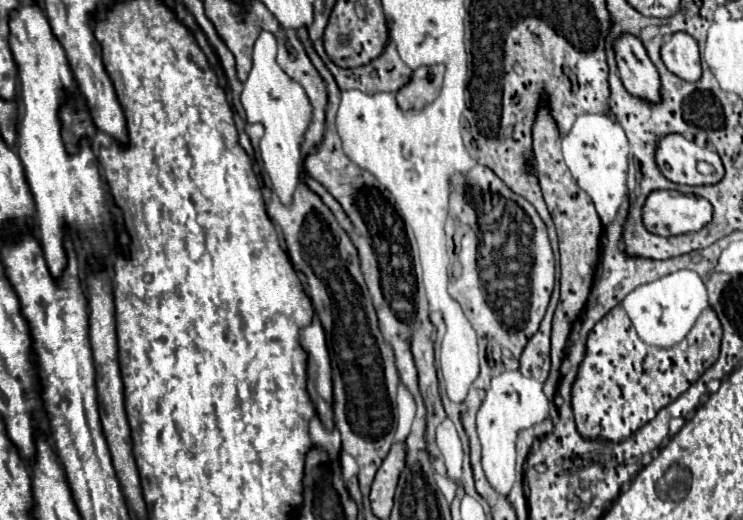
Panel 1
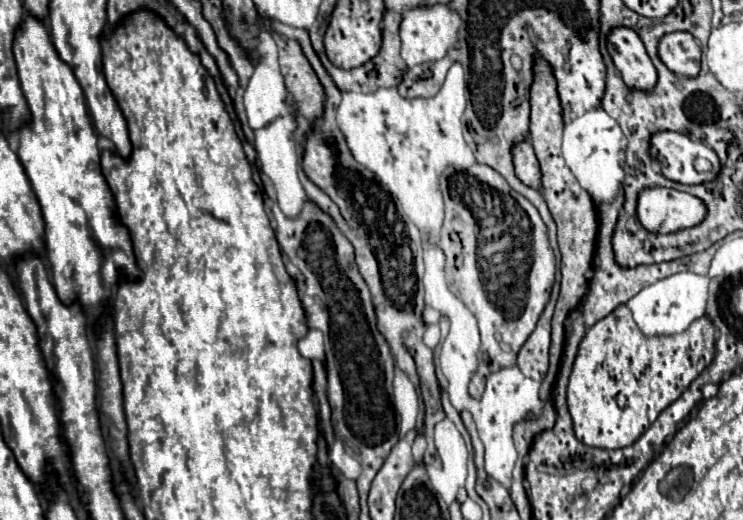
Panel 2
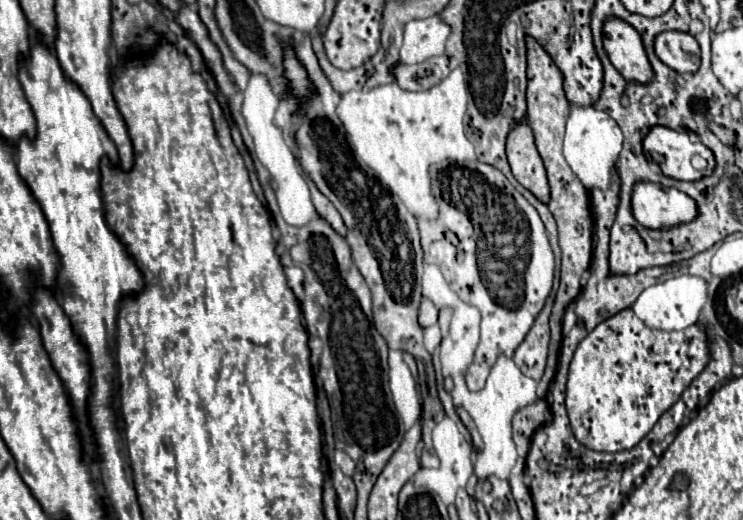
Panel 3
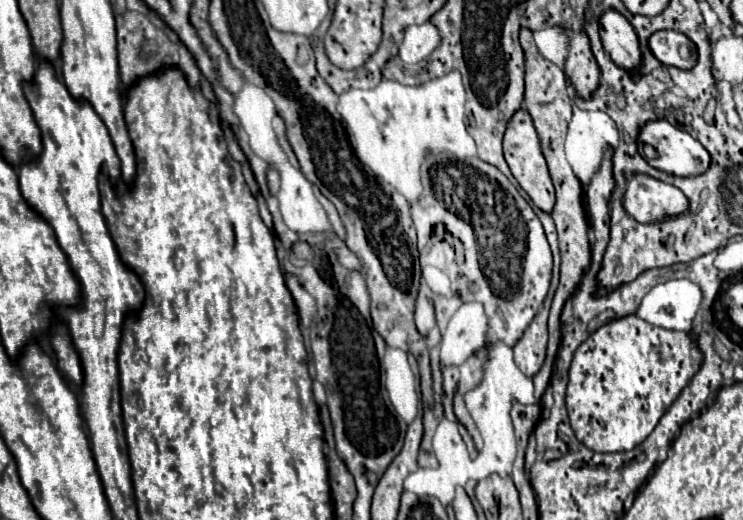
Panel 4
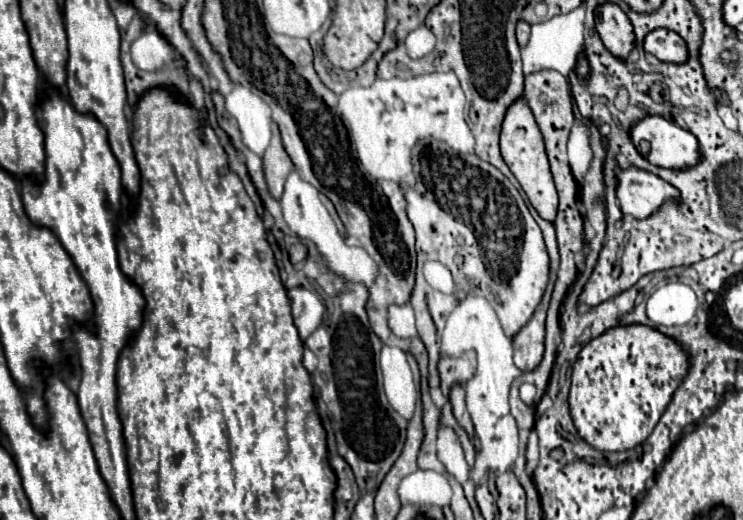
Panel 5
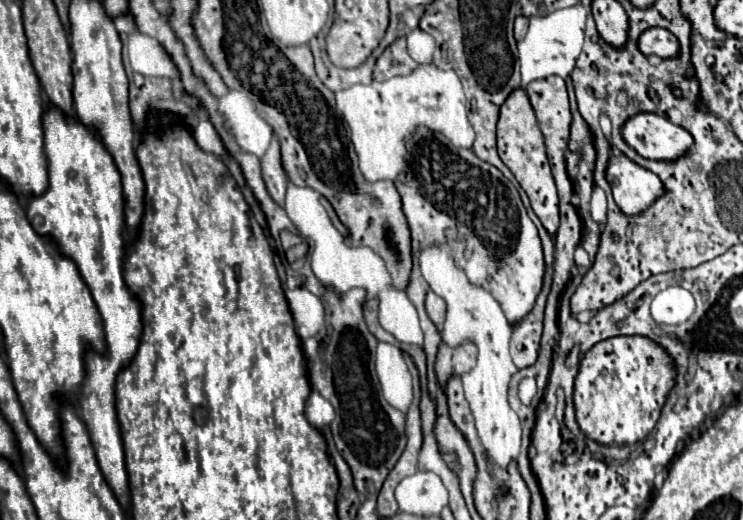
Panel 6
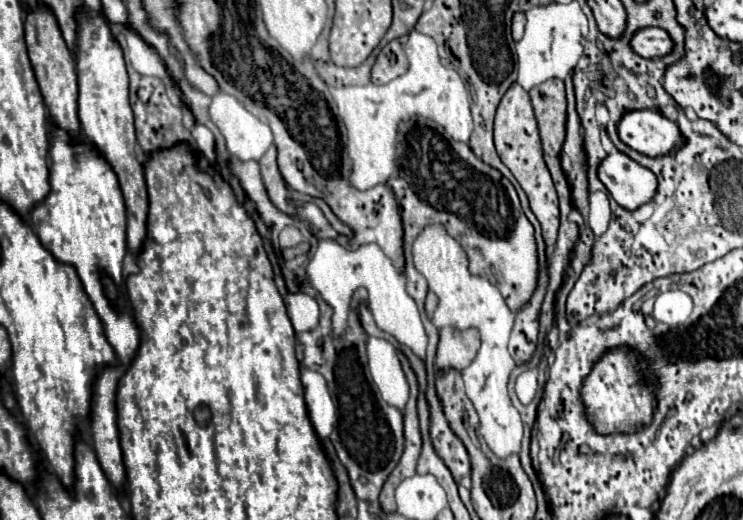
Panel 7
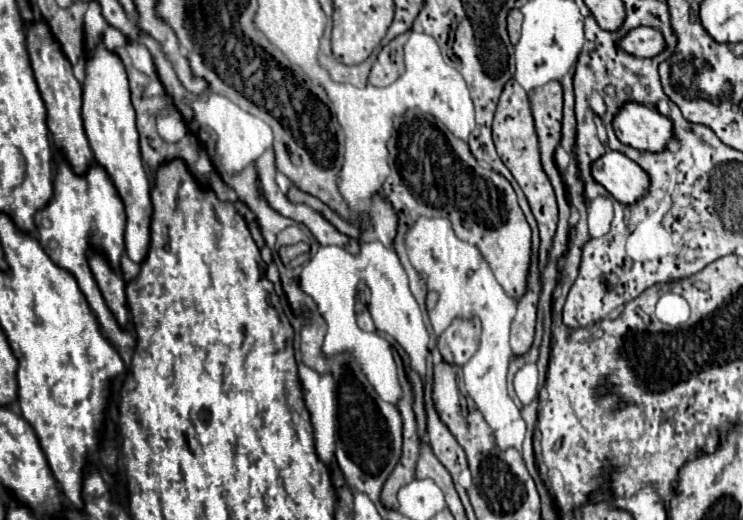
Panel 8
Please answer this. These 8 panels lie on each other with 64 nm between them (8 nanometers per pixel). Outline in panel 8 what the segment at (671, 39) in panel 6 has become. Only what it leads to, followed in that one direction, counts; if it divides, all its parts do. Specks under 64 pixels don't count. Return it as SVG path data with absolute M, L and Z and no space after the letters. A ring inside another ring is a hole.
M638 26L638 28L630 30L616 46L632 56L650 58L650 56L656 56L664 50L664 38L656 28Z

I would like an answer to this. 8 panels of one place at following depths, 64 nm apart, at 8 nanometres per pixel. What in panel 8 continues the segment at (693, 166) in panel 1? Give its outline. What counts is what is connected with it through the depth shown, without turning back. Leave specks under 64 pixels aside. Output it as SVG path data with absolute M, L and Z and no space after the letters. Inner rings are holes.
M626 102L614 116L612 120L612 126L614 126L614 132L616 132L616 138L622 142L622 144L628 144L636 150L648 150L648 152L658 152L662 148L666 148L666 144L670 142L672 138L672 122L662 116L658 110L650 110L648 106L644 104L638 104L638 102Z

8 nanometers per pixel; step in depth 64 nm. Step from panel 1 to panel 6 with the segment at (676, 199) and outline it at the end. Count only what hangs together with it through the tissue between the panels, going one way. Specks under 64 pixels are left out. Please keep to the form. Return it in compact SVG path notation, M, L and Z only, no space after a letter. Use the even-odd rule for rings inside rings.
M624 154L610 156L606 166L606 180L610 182L616 204L624 214L640 214L658 196L664 194L662 182L654 172L628 160Z

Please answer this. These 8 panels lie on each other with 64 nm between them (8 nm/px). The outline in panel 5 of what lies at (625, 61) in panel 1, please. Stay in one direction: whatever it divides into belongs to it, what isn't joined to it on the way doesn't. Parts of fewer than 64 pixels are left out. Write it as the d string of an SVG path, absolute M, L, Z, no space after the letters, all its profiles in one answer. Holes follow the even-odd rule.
M604 2L596 6L594 10L594 20L596 20L596 30L604 42L604 46L614 54L614 56L628 56L630 50L634 48L634 36L632 36L632 24L628 16L622 12L618 4Z

